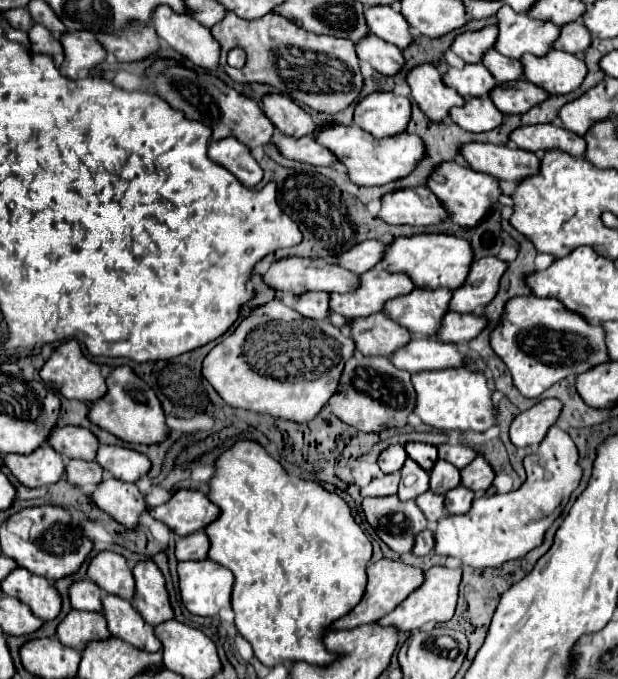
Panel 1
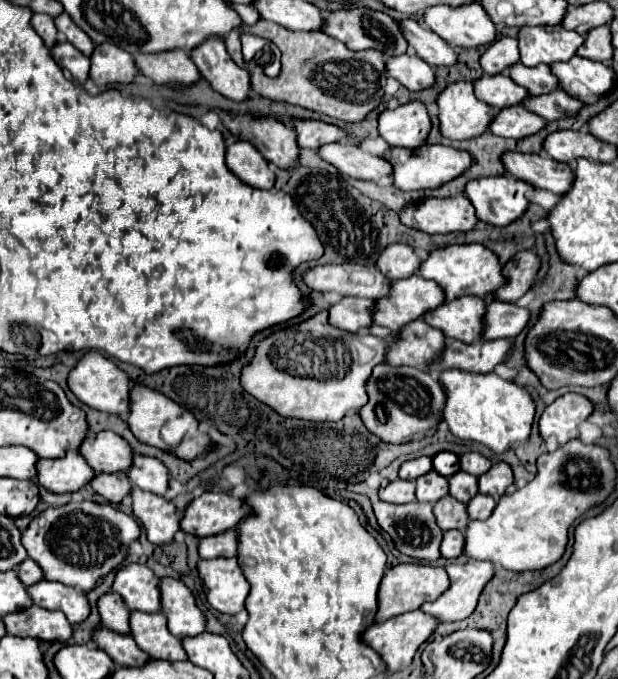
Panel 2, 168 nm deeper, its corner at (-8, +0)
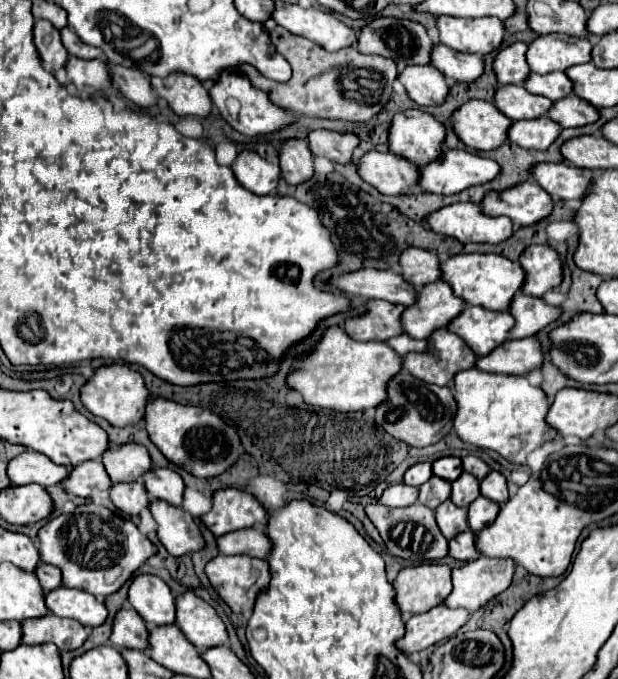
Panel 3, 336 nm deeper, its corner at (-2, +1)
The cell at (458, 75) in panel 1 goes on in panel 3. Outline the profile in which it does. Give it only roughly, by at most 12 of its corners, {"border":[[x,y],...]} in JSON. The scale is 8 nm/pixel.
{"border":[[521,85],[495,91],[495,107],[517,121],[545,115],[551,101]]}

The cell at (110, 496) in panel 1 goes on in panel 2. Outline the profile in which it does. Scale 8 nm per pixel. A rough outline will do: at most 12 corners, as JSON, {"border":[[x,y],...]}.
{"border":[[133,486],[133,512],[153,544],[171,544],[181,514]]}

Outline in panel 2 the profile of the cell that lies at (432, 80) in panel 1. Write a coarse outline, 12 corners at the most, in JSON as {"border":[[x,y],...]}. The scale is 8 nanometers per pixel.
{"border":[[471,82],[449,84],[437,98],[441,134],[471,140],[497,110]]}

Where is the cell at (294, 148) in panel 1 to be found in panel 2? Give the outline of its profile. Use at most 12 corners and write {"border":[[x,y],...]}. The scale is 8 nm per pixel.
{"border":[[359,146],[317,150],[339,172],[377,182],[393,166]]}

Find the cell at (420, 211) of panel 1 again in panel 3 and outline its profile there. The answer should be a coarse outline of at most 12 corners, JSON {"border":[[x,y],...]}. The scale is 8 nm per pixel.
{"border":[[453,203],[423,225],[461,243],[499,243],[509,217],[487,217],[477,203]]}

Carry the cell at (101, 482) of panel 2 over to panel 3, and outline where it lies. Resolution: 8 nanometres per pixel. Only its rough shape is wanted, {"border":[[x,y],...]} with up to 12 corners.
{"border":[[139,481],[113,483],[109,499],[125,515],[149,505]]}

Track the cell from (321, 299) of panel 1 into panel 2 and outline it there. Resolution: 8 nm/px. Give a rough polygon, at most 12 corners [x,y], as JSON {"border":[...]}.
{"border":[[345,296],[329,322],[347,332],[371,328],[375,300]]}

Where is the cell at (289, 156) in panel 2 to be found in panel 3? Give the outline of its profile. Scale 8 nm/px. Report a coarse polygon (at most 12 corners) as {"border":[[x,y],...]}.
{"border":[[303,139],[279,149],[281,175],[299,185],[313,175],[313,155]]}

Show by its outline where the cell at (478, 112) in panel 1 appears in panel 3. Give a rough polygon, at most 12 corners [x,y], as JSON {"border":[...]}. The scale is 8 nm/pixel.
{"border":[[547,115],[513,121],[509,141],[545,151],[561,127]]}

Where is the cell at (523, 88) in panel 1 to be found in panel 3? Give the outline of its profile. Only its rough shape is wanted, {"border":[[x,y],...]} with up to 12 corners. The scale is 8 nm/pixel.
{"border":[[575,95],[555,101],[549,119],[561,127],[597,121],[597,109]]}

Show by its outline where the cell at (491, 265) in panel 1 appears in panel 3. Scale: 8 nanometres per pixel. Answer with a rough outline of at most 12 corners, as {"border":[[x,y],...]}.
{"border":[[531,245],[519,265],[521,293],[541,297],[561,283],[561,261],[547,245]]}

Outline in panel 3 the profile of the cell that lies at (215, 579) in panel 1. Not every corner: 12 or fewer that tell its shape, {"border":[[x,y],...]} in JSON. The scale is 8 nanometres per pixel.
{"border":[[217,555],[205,573],[233,613],[249,613],[269,565]]}

